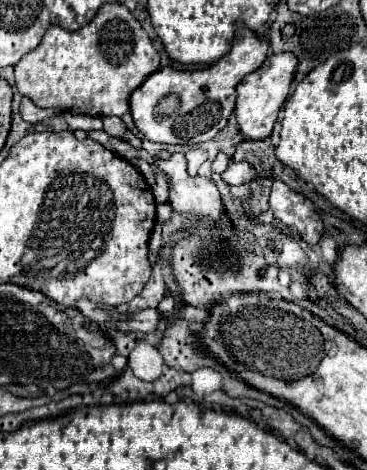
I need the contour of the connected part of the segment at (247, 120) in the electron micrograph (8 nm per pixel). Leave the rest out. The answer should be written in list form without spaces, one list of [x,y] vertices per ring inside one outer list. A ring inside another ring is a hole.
[[[291,53],[267,55],[263,65],[241,81],[241,85],[237,87],[235,115],[237,115],[237,123],[245,139],[267,139],[271,135],[277,115],[291,91],[291,81],[295,77],[295,65],[297,61],[295,61],[295,55]]]

